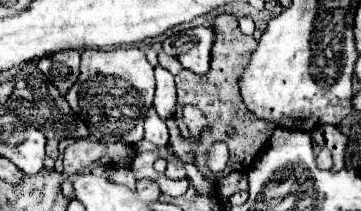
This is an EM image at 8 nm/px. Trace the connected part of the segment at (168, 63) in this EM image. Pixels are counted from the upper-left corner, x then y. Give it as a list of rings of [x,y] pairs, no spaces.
[[[159,51],[159,65],[163,67],[163,69],[167,69],[171,75],[177,75],[183,67],[181,67],[181,63],[175,59],[175,57],[169,57],[167,53],[163,53],[163,51]]]

